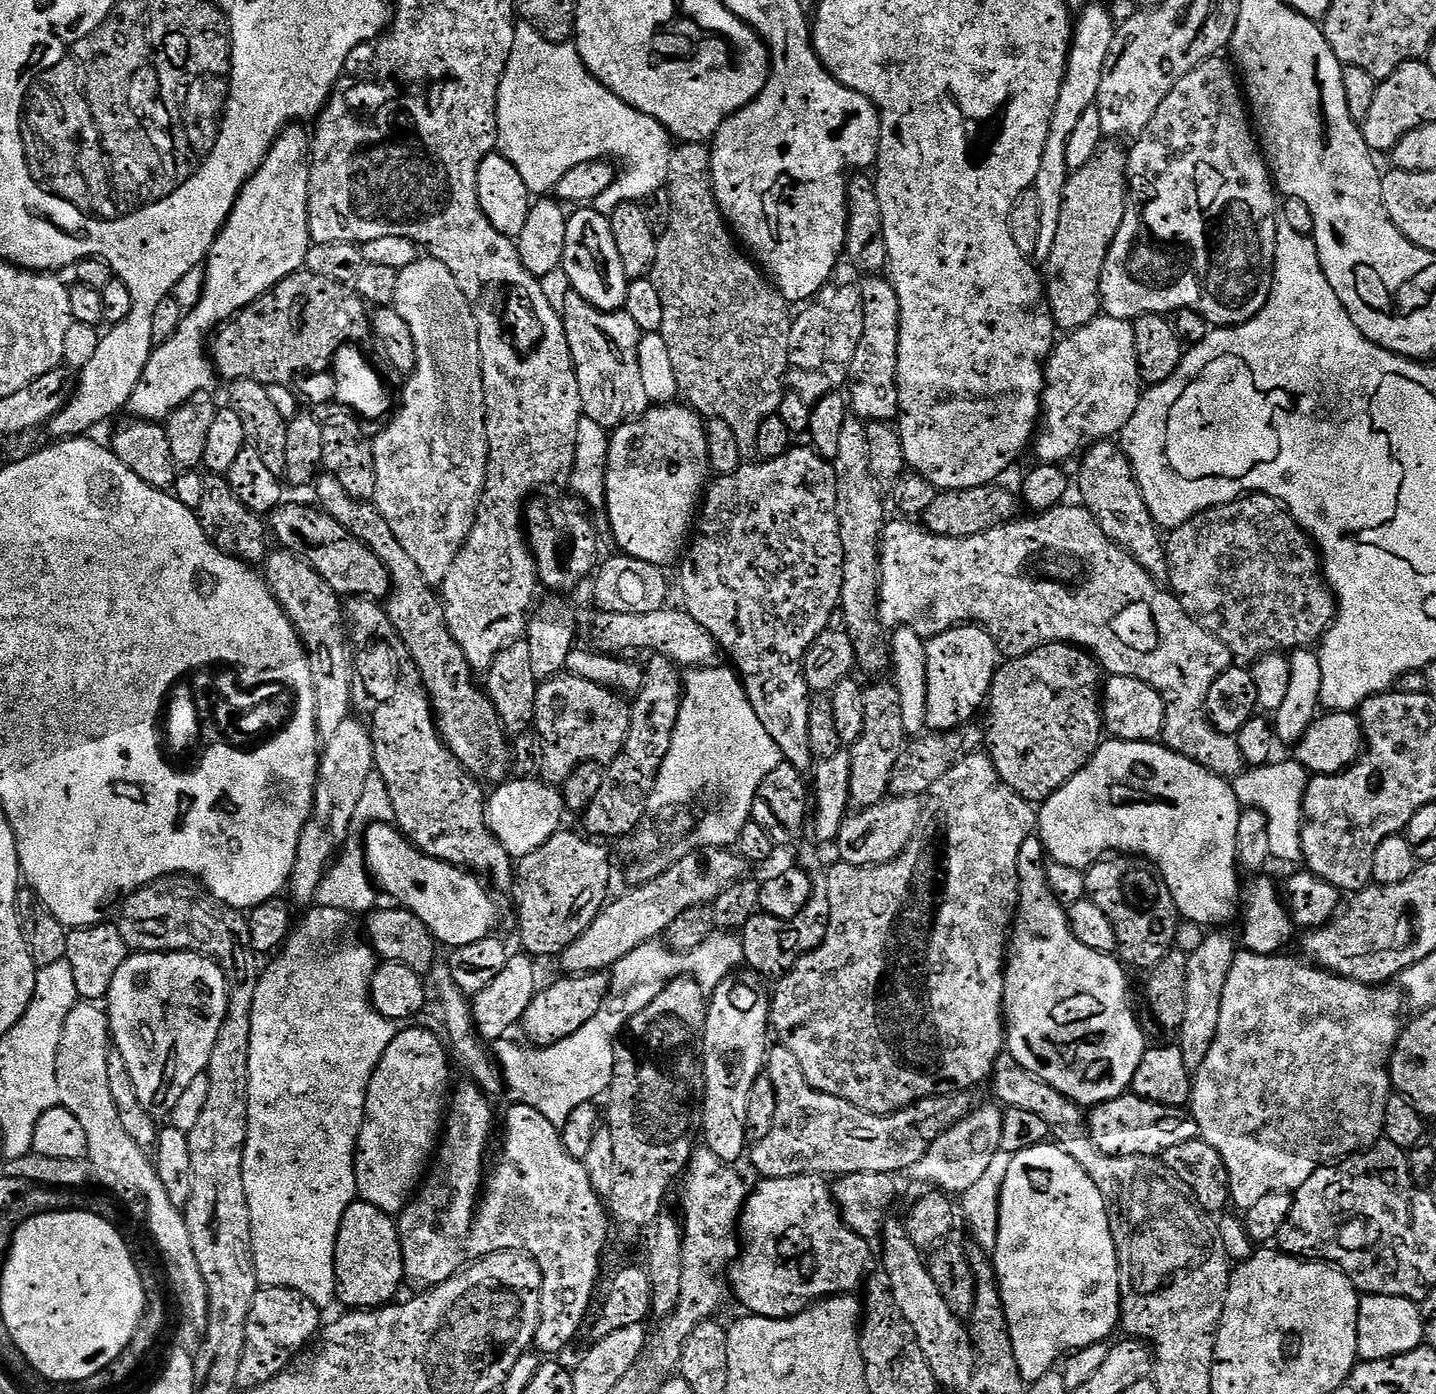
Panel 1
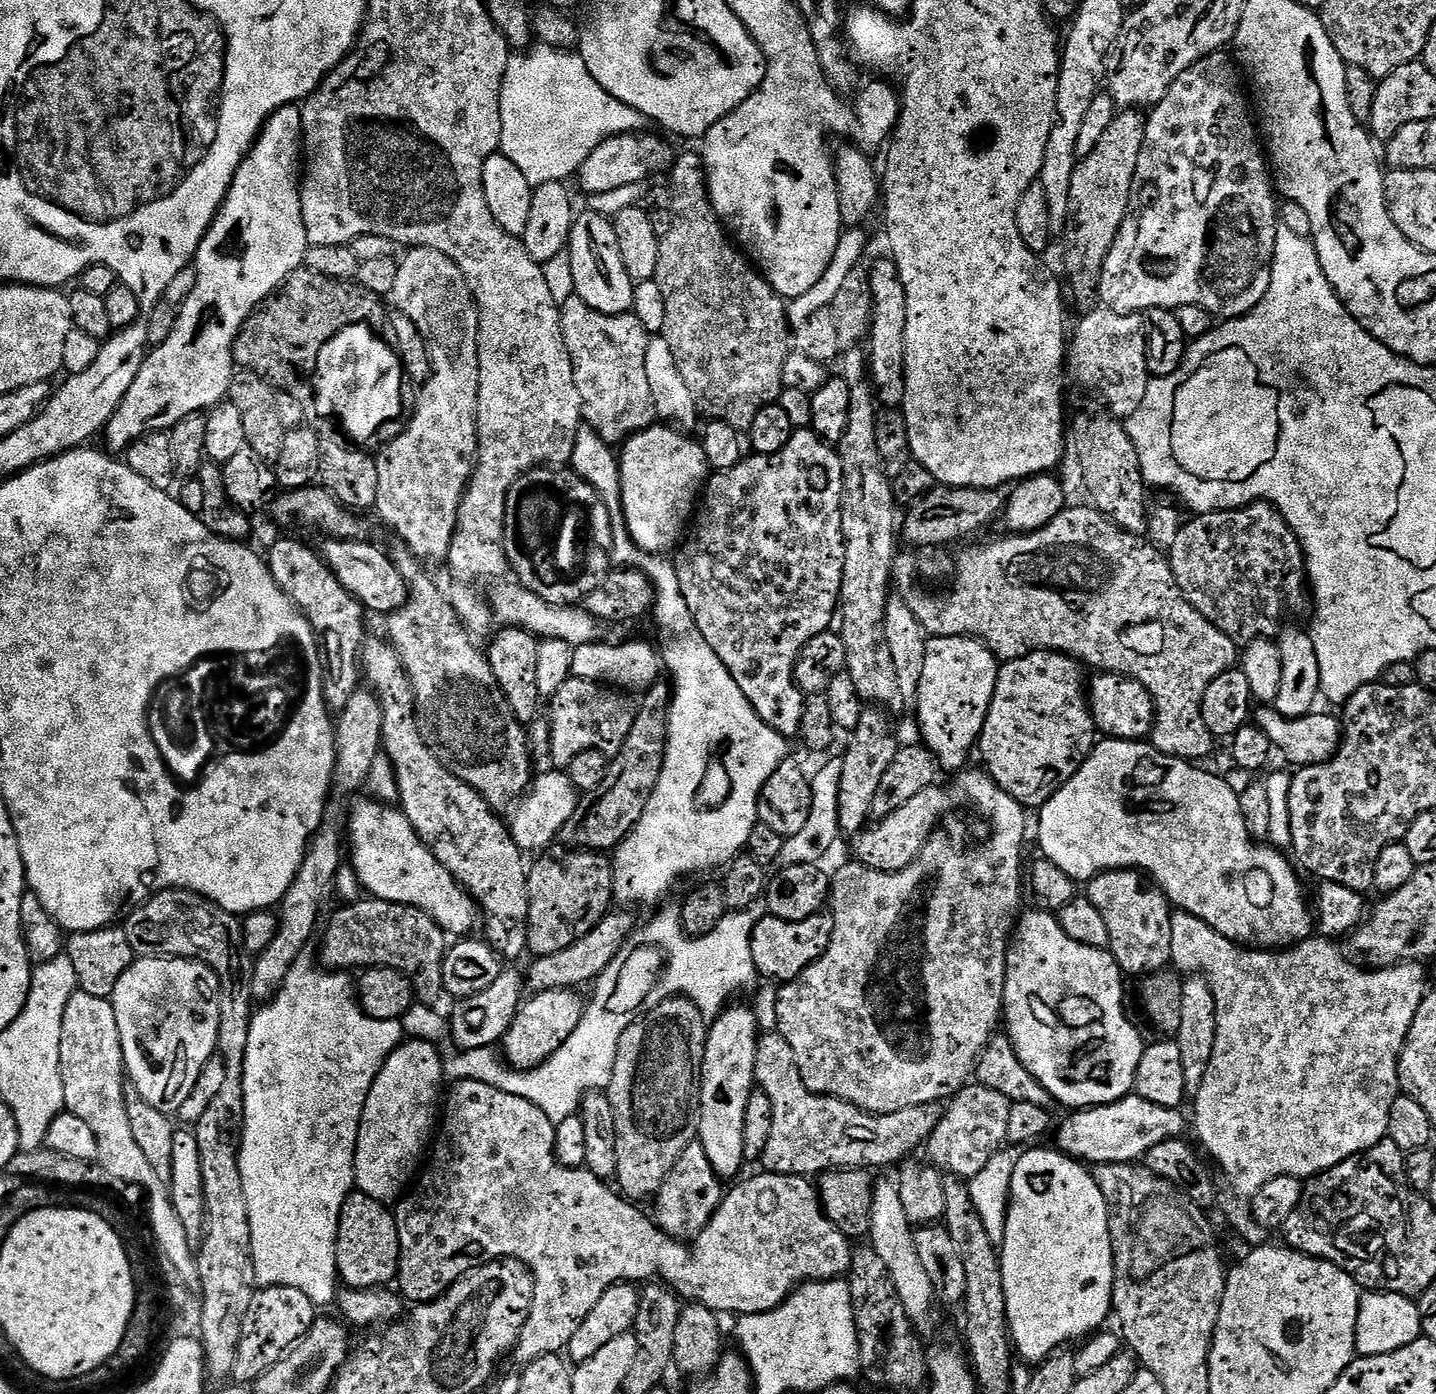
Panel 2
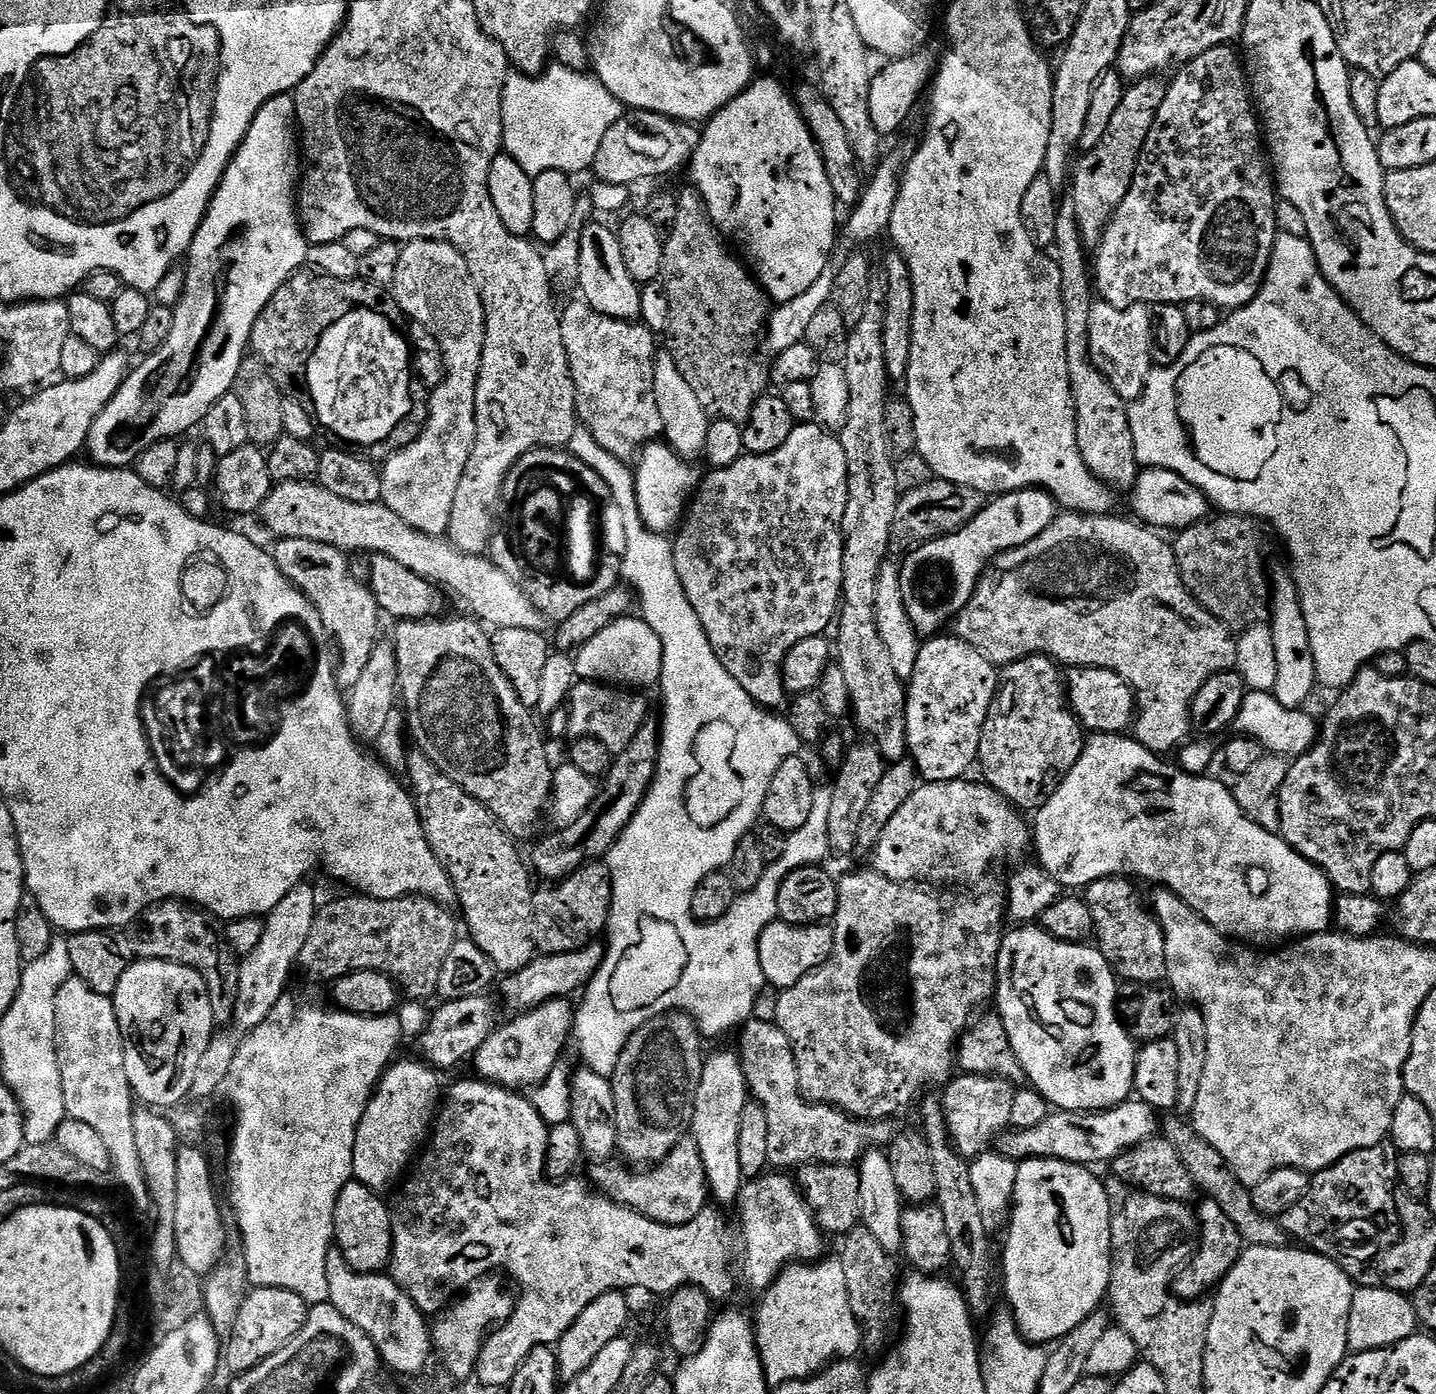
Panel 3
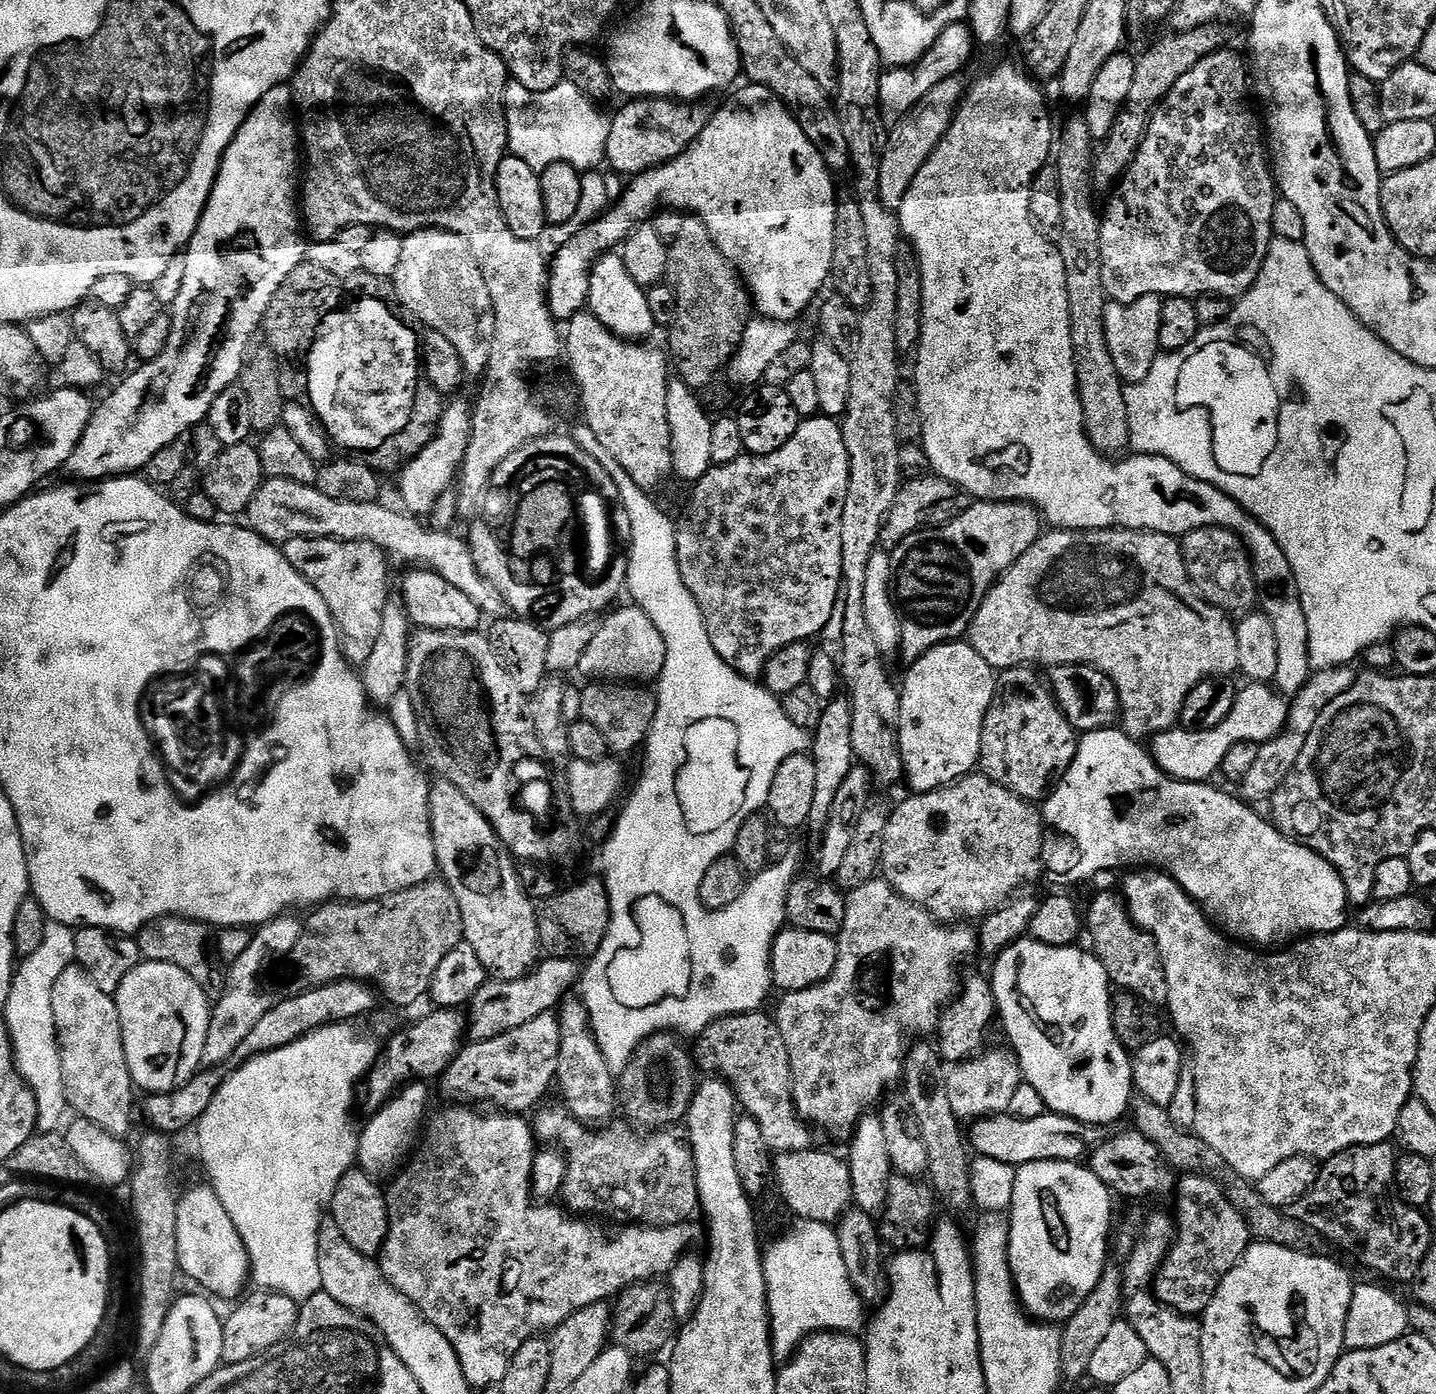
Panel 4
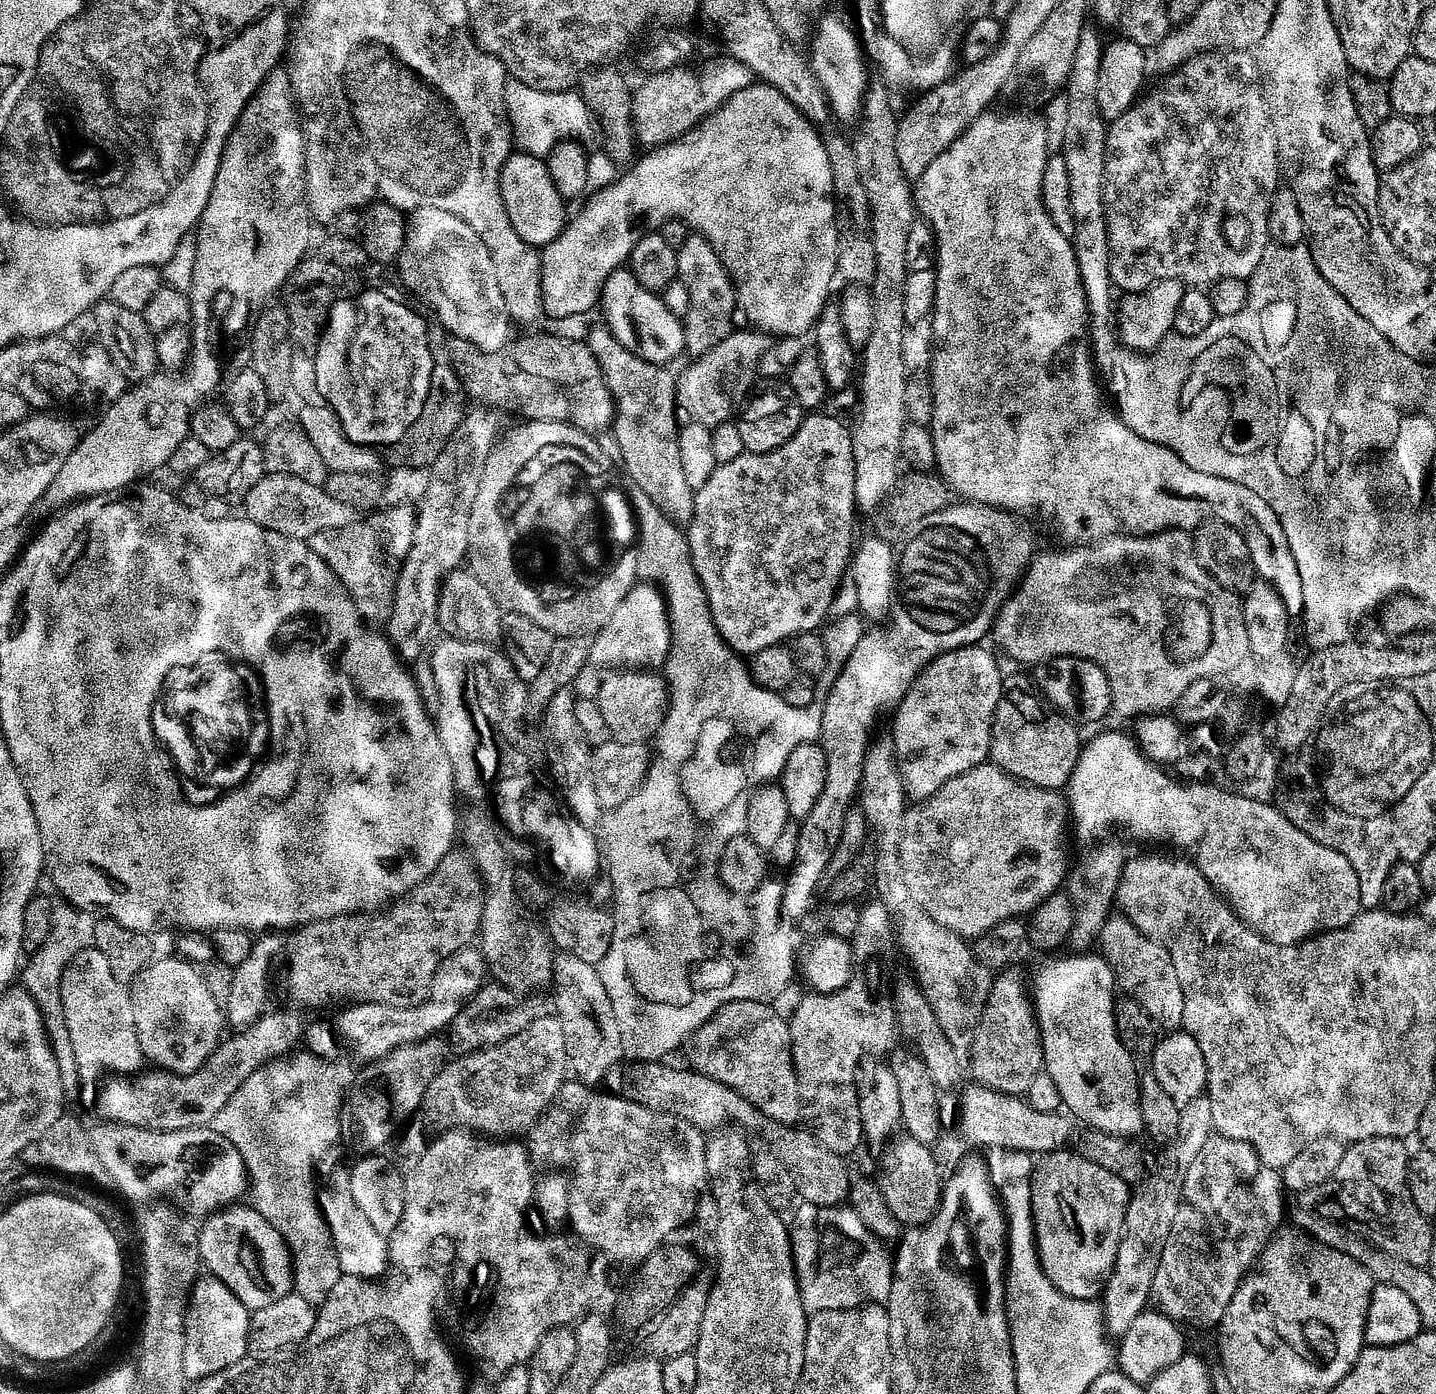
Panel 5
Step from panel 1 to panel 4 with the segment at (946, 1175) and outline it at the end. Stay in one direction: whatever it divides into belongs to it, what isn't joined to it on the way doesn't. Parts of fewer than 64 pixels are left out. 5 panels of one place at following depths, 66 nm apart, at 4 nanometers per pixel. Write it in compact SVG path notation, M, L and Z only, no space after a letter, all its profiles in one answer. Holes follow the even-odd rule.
M987 1052L961 1060L947 1069L946 1087L950 1098L950 1110L961 1122L975 1122L981 1116L1007 1113L1010 1100L1022 1082L1020 1061L1017 1060L1015 1052Z

